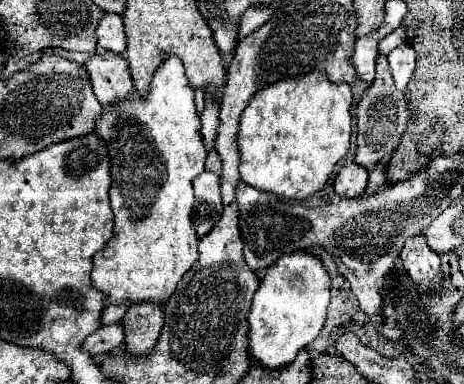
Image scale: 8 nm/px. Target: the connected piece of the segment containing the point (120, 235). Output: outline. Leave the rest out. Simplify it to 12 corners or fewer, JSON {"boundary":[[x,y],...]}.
{"boundary":[[179,57],[107,107],[111,305],[167,303],[197,261],[205,147]]}

